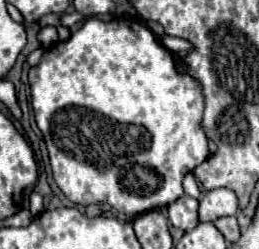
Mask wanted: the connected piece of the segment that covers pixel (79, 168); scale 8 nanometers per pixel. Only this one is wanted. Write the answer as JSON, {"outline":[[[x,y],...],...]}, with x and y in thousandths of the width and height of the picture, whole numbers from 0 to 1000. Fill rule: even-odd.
{"outline":[[[340,68],[263,165],[170,205],[154,261],[116,277],[116,349],[131,478],[185,590],[208,727],[301,823],[417,815],[494,880],[625,839],[710,783],[710,703],[811,622],[780,518],[788,382],[772,333],[726,293],[687,293],[672,221],[533,76],[386,84]],[[517,655],[564,663],[610,703],[517,703]]]}

